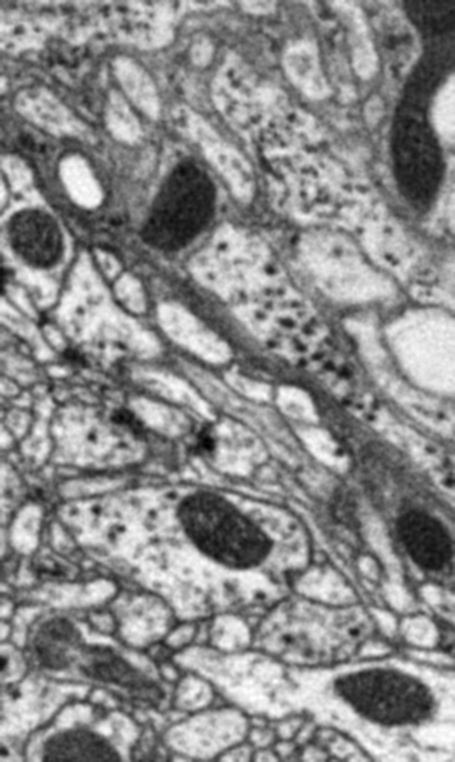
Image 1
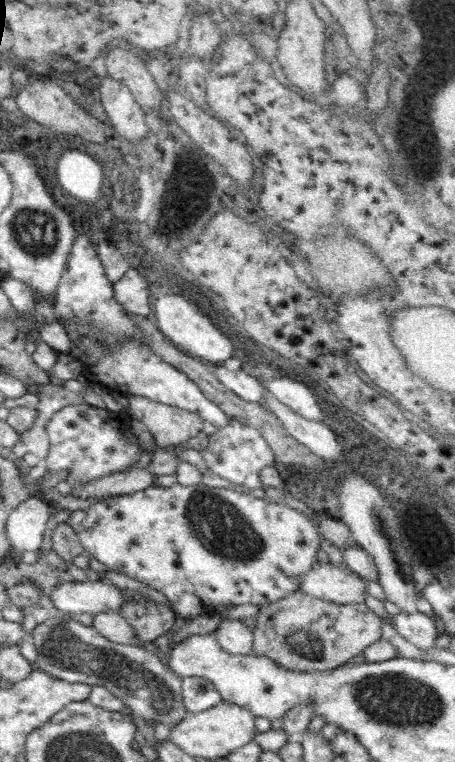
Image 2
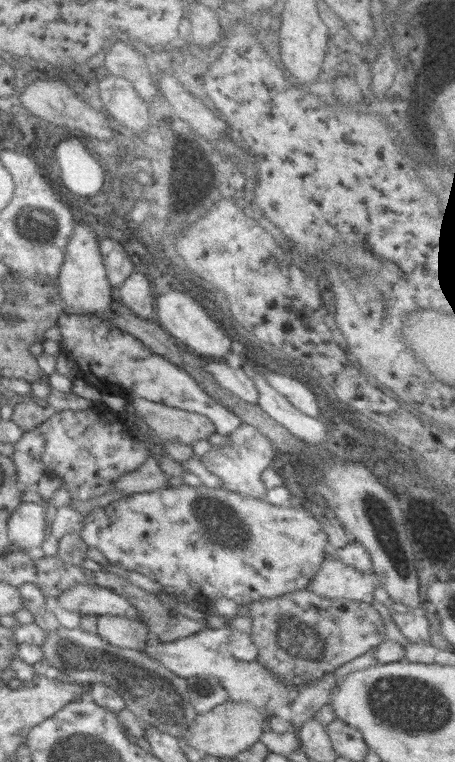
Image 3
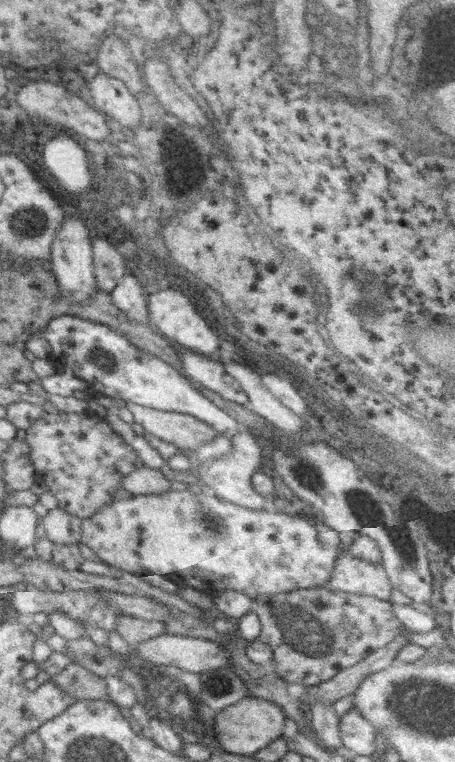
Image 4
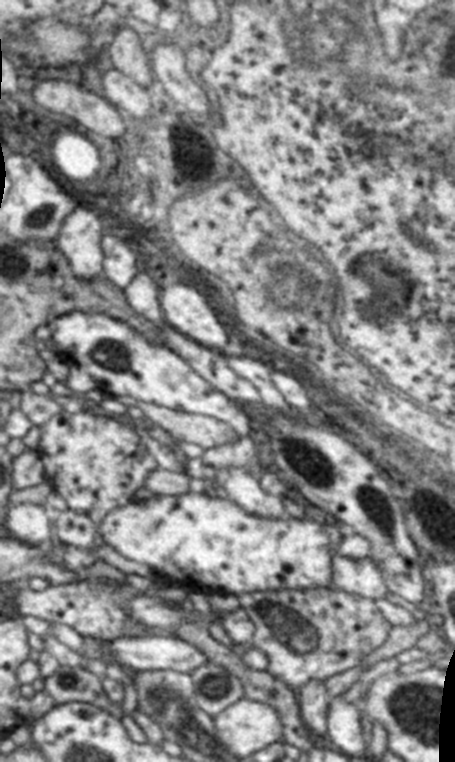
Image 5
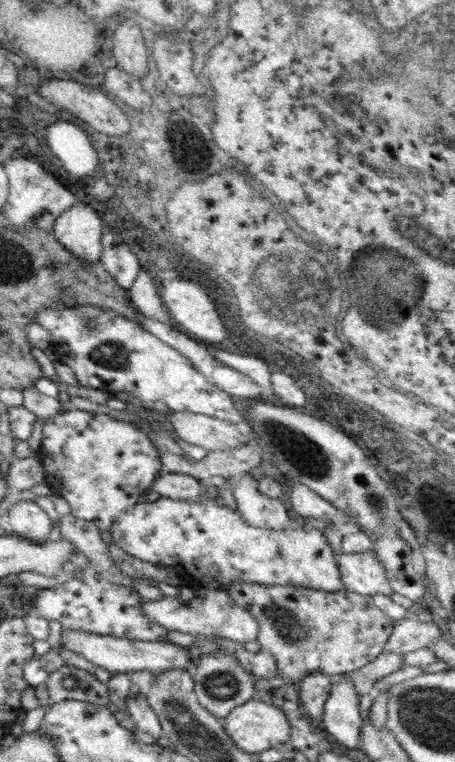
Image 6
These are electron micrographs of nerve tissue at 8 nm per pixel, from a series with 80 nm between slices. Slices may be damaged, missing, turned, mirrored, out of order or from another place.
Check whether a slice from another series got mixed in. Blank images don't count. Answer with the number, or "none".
none

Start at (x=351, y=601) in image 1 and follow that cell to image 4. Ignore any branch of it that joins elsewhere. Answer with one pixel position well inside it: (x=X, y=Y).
(x=350, y=575)

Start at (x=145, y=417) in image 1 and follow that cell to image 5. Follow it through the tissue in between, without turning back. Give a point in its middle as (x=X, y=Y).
(x=186, y=427)

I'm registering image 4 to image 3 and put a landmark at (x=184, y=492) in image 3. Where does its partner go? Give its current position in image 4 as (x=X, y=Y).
(x=174, y=494)

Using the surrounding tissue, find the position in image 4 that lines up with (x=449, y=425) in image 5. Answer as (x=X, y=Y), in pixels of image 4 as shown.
(x=439, y=427)

